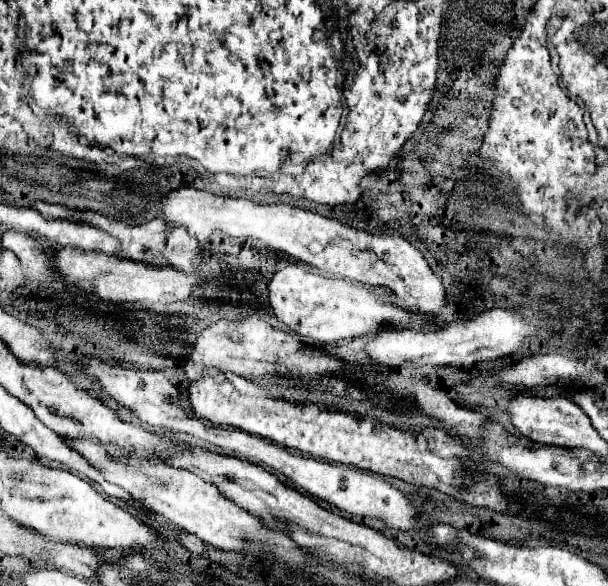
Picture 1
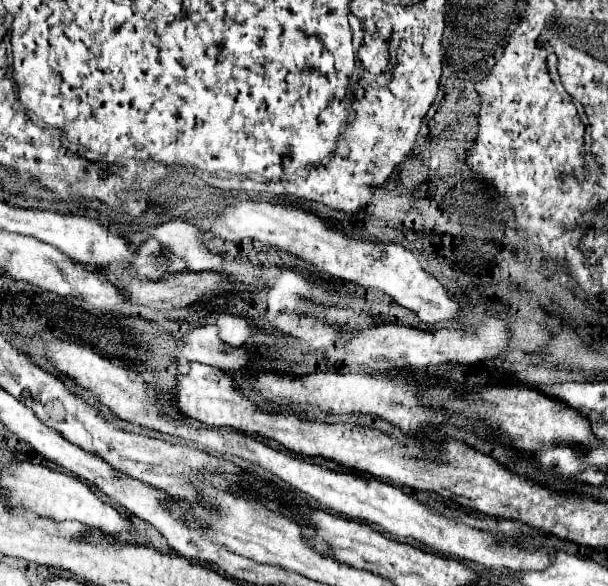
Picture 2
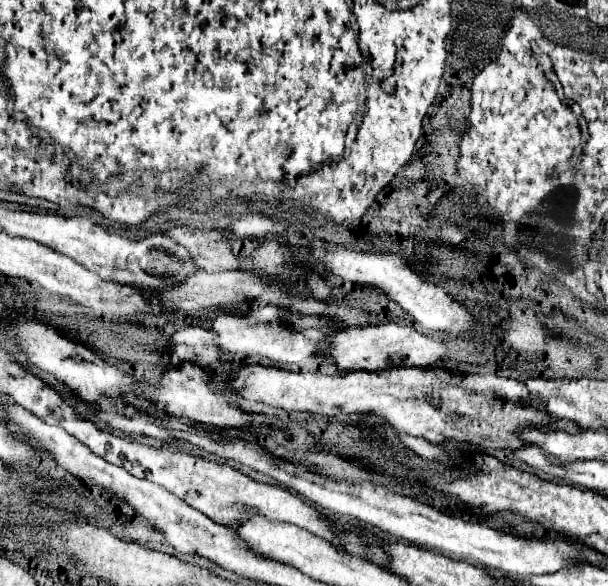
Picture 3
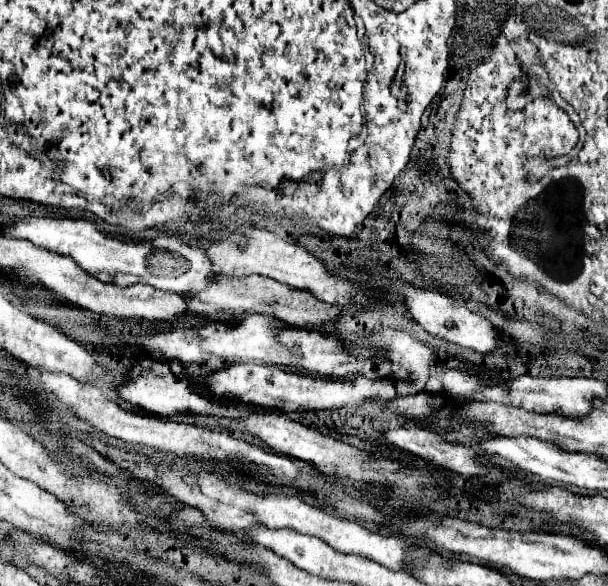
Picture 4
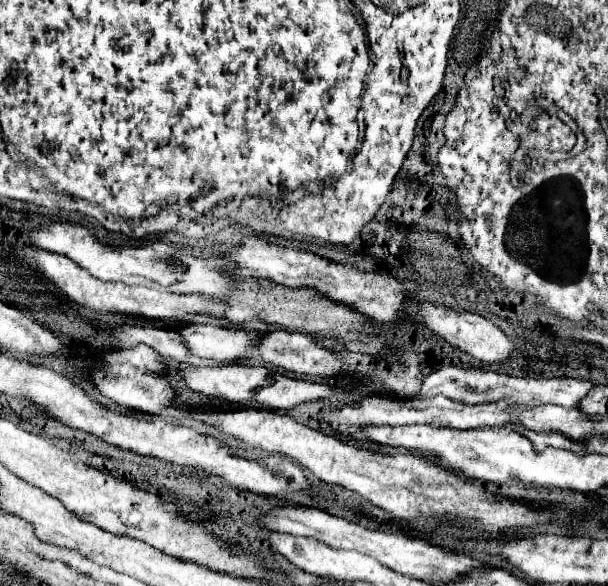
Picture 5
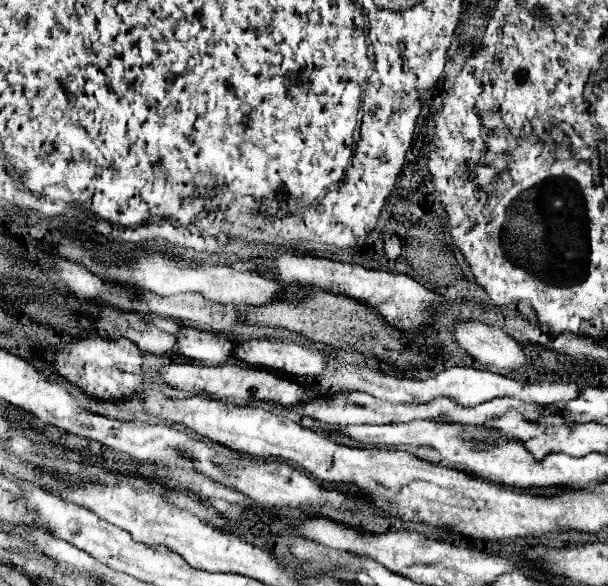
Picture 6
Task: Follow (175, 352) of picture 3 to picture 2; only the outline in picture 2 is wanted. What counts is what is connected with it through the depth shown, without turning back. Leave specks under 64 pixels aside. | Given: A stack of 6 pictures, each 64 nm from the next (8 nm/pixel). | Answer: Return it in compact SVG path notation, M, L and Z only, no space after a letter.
M208 324L194 328L180 338L184 346L180 348L178 354L178 364L180 372L188 370L190 362L202 362L208 366L216 366L224 372L238 372L244 368L248 360L252 360L252 346L242 346L242 348L232 348L224 344L218 336L218 326Z

